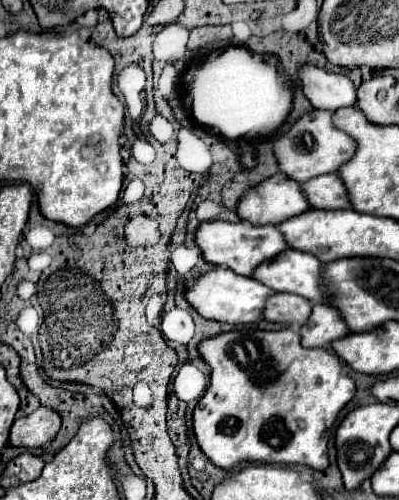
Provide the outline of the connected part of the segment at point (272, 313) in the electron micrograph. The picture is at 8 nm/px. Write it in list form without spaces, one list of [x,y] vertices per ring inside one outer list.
[[[273,294],[265,306],[265,320],[299,326],[311,316],[311,302],[297,294]]]

